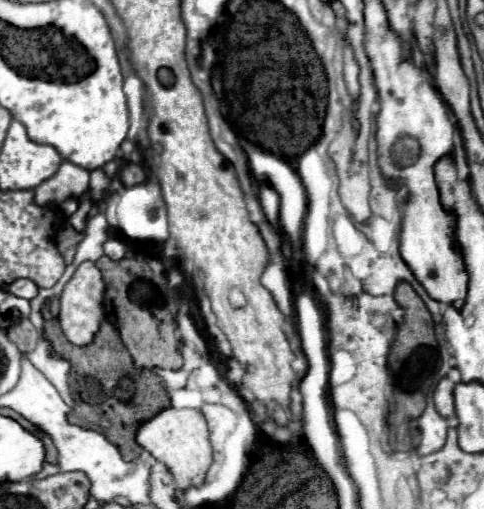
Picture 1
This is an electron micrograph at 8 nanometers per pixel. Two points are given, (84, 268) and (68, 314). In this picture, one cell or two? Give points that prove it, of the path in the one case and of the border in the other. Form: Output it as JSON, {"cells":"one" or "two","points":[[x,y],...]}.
{"cells":"one","points":[[66,301]]}

